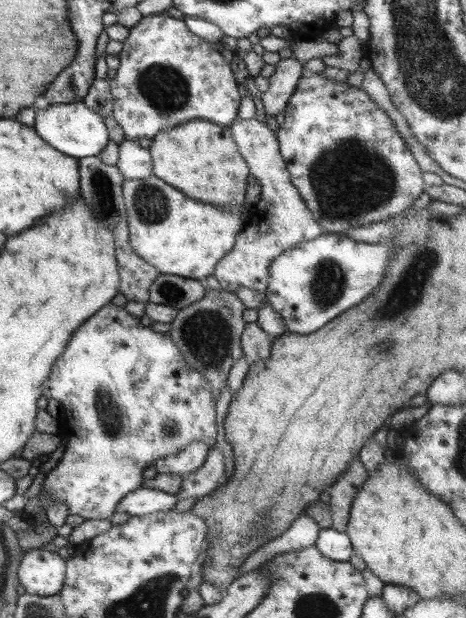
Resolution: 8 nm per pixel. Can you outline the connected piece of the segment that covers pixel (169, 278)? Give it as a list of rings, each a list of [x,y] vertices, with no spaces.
[[[159,274],[149,289],[151,302],[183,310],[204,298],[206,288],[195,279],[181,278],[174,274]]]

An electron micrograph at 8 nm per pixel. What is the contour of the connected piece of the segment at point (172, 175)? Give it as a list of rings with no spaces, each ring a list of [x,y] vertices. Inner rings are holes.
[[[190,120],[182,126],[160,130],[148,150],[153,158],[153,175],[176,186],[190,198],[228,210],[245,206],[250,168],[236,146],[230,127]]]

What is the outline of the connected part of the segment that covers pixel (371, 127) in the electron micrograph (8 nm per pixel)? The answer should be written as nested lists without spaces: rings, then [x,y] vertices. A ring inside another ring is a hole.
[[[307,72],[300,78],[300,82],[298,82],[294,94],[290,96],[288,106],[286,106],[283,113],[285,116],[284,124],[279,126],[278,134],[276,134],[278,136],[279,151],[284,162],[286,162],[286,170],[290,172],[290,182],[296,186],[296,190],[304,198],[304,202],[310,212],[314,214],[316,222],[320,222],[320,228],[324,230],[323,234],[346,234],[348,228],[390,220],[390,218],[402,214],[406,208],[413,206],[420,194],[426,190],[427,186],[422,179],[421,167],[410,148],[408,148],[406,141],[402,138],[402,134],[396,130],[390,116],[370,98],[370,94],[362,86],[356,88],[351,86],[349,82],[334,82],[332,78],[326,78],[322,74]]]

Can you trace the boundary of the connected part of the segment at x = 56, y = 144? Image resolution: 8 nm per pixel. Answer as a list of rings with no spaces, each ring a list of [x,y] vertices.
[[[83,102],[54,103],[44,110],[36,109],[35,124],[36,133],[44,139],[52,148],[62,154],[80,159],[88,156],[99,156],[110,142],[108,128],[104,125],[105,117],[100,116]]]

